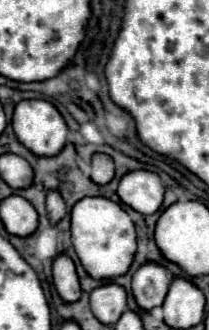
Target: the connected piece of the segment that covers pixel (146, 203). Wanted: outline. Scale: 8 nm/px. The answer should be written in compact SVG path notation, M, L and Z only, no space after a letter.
M131 171L119 181L117 189L121 201L143 215L159 211L163 203L163 193L163 183L153 171Z

